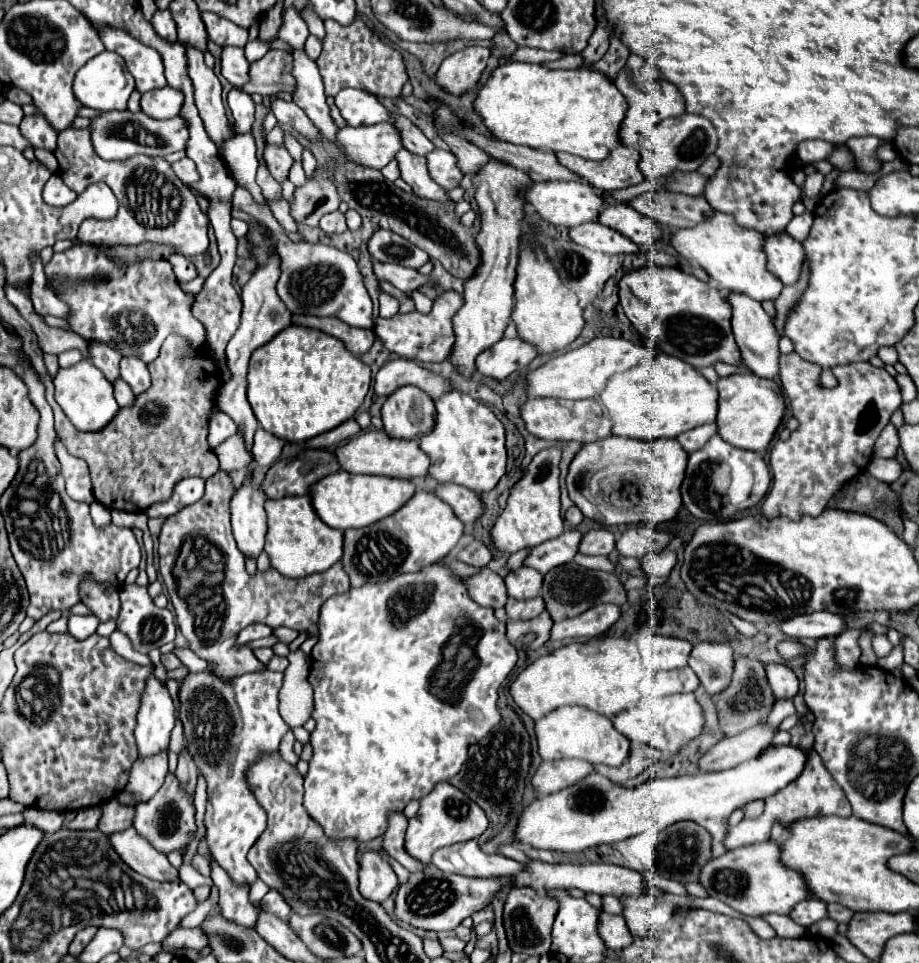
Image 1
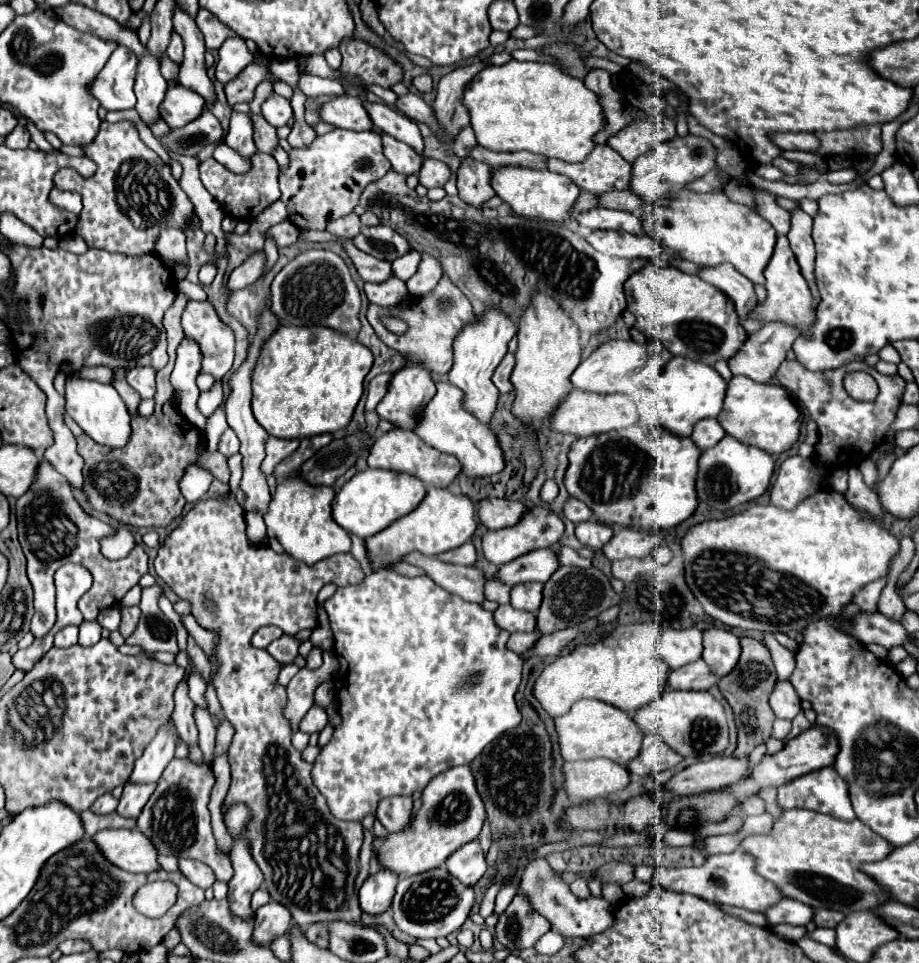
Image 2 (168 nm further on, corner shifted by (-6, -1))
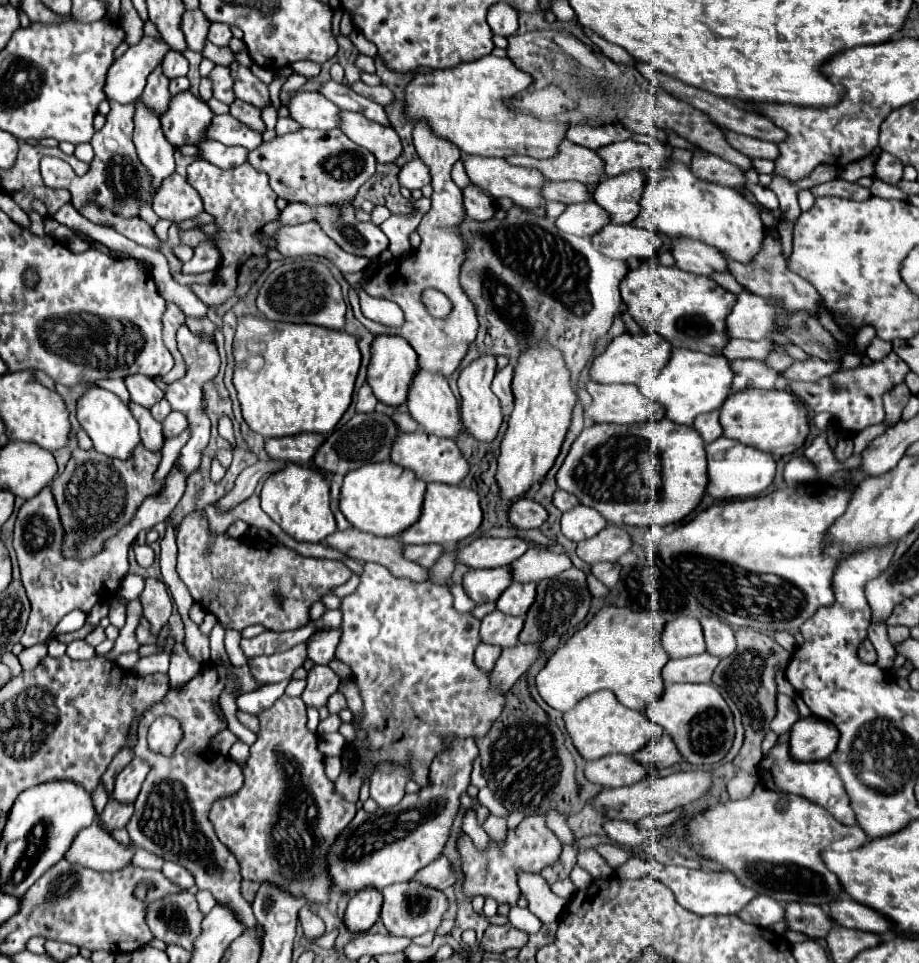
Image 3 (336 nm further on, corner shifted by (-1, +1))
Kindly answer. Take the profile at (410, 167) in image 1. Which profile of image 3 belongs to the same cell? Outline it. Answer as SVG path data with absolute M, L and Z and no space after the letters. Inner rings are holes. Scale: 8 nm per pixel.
M341 111L341 131L357 145L369 149L379 163L393 163L403 153L401 139L391 127L373 123L361 113Z

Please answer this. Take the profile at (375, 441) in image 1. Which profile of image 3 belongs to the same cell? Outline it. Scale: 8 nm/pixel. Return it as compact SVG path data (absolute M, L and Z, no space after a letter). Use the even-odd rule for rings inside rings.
M421 431L415 433L401 433L399 439L395 439L391 447L391 461L415 471L417 479L431 483L431 481L443 481L449 485L457 485L463 481L463 477L469 473L469 465L463 459L459 447L455 445L453 439L441 439L435 435L427 435Z

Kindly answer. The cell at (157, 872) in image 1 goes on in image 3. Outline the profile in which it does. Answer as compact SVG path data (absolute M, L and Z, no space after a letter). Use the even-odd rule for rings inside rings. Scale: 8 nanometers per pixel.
M93 823L79 831L71 849L65 853L65 859L95 871L119 871L131 865L135 851L135 843L121 845L105 829Z

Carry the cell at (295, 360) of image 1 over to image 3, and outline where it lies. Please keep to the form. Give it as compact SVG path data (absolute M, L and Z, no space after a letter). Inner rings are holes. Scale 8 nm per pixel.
M239 317L235 343L233 385L247 425L263 437L287 437L297 433L327 433L351 405L355 377L361 365L357 339L345 331L333 331L313 324L279 323L263 317Z

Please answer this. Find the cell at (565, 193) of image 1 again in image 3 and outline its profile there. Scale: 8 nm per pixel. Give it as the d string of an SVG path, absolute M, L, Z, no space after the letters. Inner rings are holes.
M467 155L463 159L463 163L465 163L465 169L467 169L467 175L469 175L471 183L481 187L491 197L495 197L495 199L509 197L517 207L527 209L527 211L533 211L533 209L545 205L541 189L543 189L543 183L547 183L547 179L543 179L543 175L539 175L539 171L527 169L527 167L513 167L505 159L499 159L499 157Z

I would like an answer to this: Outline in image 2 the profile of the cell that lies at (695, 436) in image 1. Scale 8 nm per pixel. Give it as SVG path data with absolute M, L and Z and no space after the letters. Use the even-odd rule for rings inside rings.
M700 419L694 425L692 441L696 441L696 445L704 451L708 447L714 447L724 435L726 435L726 431L720 427L718 419Z

